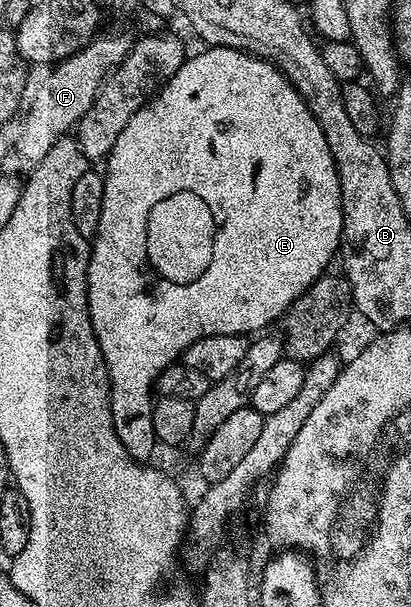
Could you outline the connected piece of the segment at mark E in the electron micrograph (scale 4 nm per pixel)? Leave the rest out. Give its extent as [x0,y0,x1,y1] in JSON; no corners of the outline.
[87,46,343,462]

